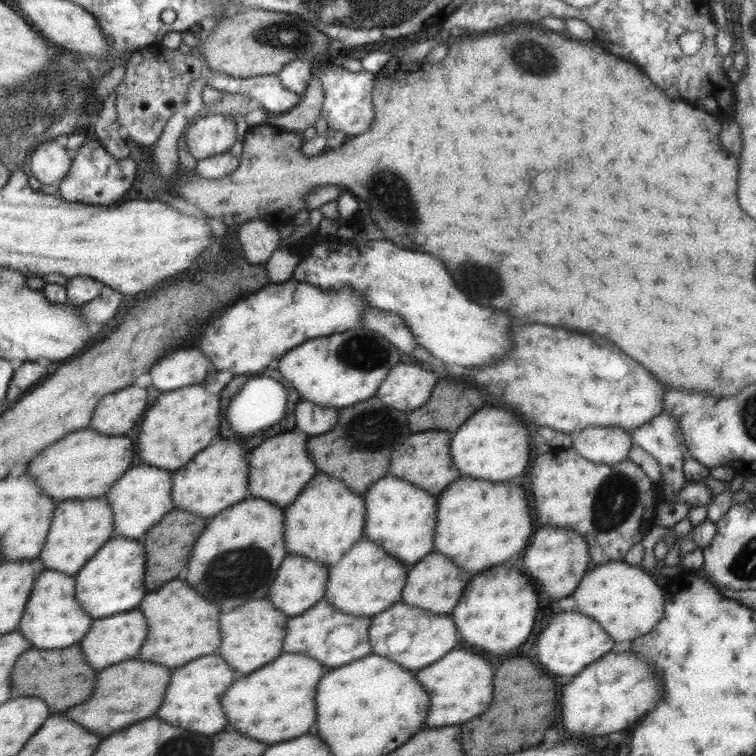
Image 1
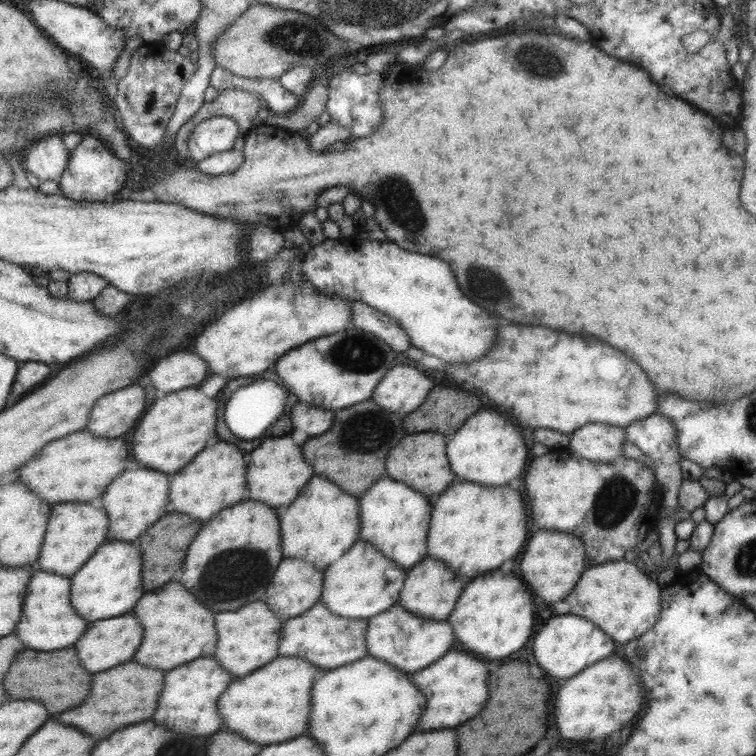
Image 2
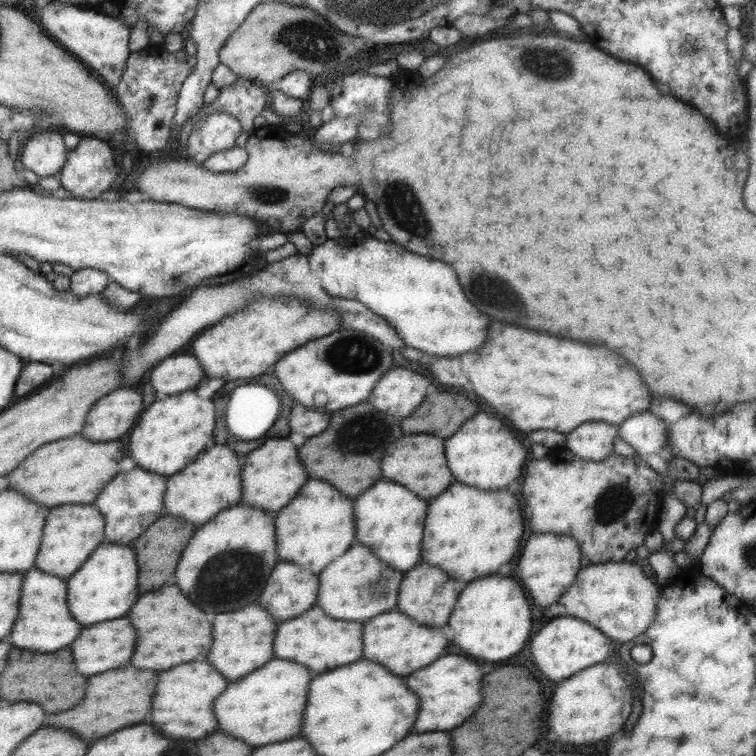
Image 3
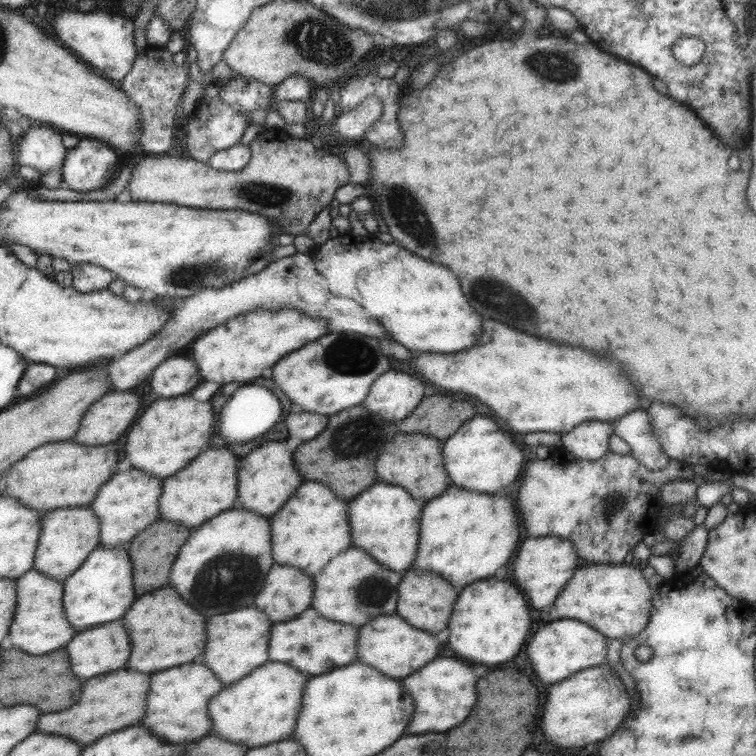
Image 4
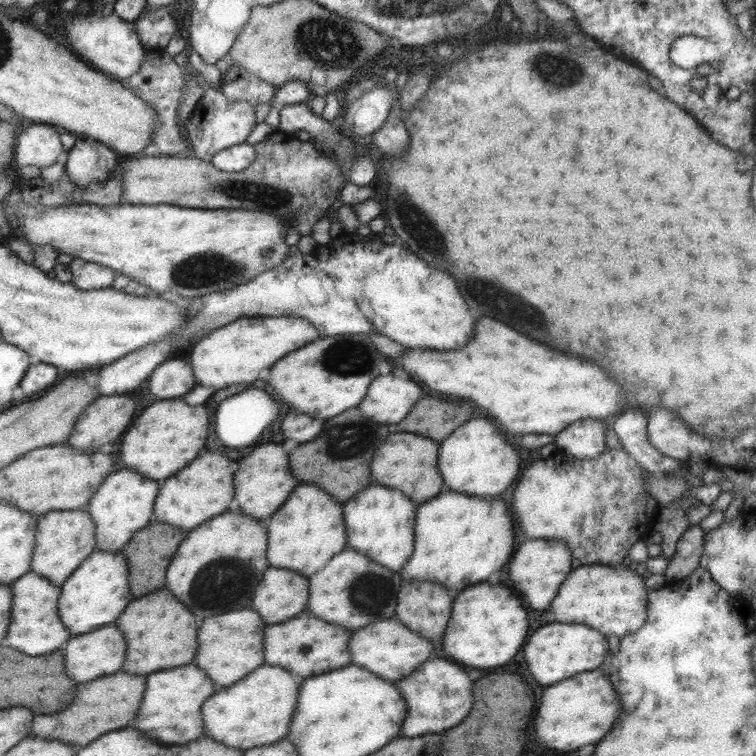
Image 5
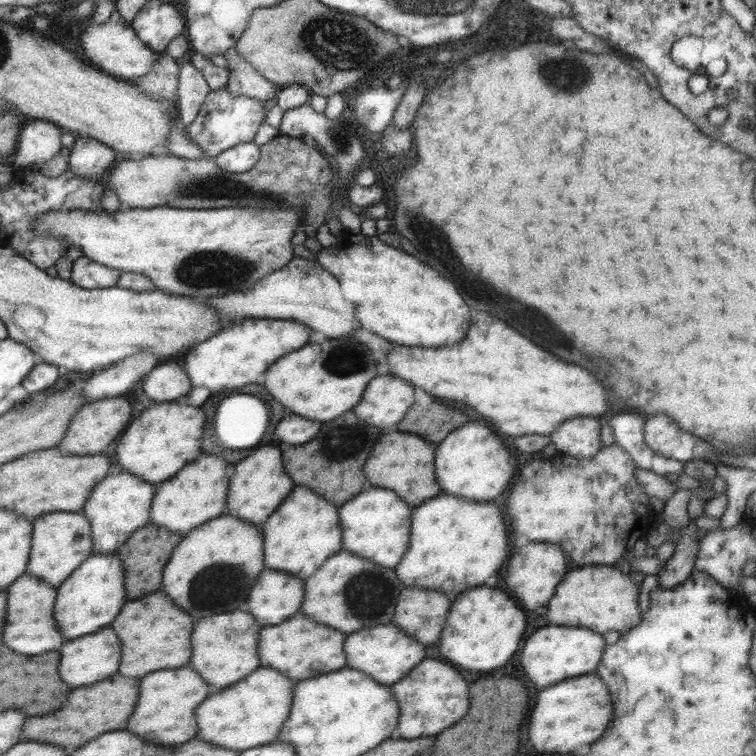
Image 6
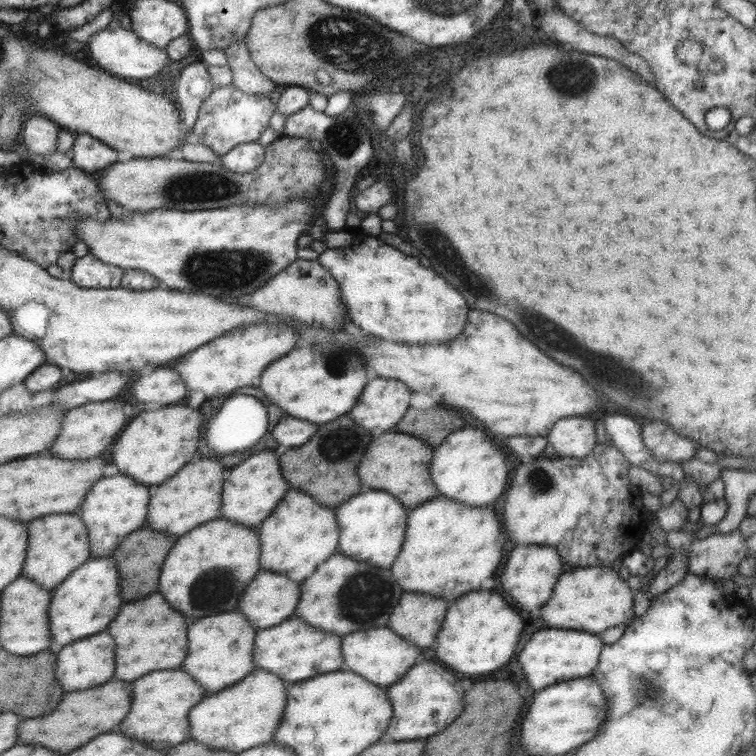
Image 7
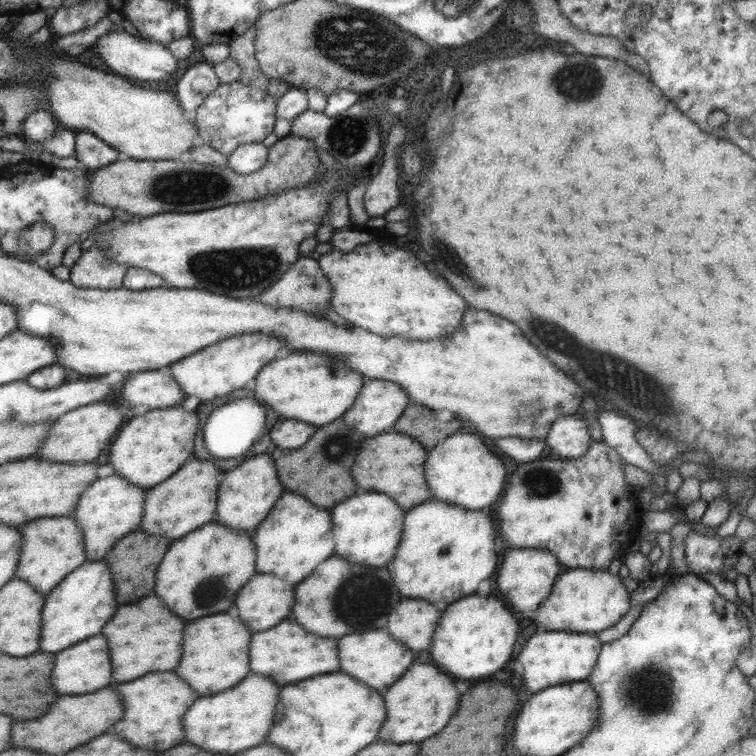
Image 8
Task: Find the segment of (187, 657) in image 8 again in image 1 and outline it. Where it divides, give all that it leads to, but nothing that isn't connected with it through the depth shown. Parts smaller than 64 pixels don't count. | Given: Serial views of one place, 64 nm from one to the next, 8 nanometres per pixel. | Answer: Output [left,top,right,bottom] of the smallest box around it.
[219,598,288,675]

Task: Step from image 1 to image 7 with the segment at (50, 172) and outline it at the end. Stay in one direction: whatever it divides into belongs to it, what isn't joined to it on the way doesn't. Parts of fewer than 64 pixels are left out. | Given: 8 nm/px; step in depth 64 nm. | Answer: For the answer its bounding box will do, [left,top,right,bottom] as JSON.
[19,114,60,154]

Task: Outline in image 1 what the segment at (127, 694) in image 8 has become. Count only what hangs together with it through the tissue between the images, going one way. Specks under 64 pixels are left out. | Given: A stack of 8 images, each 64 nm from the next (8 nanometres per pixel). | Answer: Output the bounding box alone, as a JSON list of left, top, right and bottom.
[157,653,239,736]

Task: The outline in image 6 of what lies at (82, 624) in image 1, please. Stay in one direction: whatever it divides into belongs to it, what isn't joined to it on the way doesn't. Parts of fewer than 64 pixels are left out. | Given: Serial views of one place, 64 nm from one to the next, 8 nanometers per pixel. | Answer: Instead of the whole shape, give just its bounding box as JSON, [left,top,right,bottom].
[1,573,63,656]

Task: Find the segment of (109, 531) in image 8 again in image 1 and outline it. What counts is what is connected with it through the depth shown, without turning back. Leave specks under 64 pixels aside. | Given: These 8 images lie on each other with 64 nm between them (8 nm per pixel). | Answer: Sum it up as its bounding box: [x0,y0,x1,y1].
[103,462,174,540]

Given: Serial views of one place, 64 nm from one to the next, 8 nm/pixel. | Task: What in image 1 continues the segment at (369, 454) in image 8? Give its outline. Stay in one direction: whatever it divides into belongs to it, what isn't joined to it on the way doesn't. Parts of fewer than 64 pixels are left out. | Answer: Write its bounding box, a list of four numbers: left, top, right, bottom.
[388,429,460,496]

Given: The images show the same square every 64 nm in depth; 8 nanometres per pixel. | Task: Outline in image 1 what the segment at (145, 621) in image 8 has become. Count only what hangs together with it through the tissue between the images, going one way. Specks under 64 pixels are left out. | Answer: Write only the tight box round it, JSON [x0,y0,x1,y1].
[138,576,221,668]

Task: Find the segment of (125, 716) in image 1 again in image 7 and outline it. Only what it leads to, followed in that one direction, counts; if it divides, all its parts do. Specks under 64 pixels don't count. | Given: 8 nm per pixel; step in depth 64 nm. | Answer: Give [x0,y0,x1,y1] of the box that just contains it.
[17,678,131,754]

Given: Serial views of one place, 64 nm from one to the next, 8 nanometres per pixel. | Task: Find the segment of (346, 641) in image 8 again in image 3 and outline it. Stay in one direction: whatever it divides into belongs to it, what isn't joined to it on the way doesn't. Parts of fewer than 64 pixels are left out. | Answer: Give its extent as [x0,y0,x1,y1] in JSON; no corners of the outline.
[362,609,450,676]

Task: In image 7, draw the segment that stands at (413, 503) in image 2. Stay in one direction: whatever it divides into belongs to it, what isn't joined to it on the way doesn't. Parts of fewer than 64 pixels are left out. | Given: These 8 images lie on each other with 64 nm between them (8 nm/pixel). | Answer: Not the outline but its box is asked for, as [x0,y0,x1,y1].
[334,489,409,569]

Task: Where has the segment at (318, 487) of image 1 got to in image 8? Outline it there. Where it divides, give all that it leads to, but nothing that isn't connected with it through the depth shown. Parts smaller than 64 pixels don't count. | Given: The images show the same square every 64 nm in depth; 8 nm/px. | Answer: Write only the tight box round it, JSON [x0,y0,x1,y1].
[251,490,334,585]

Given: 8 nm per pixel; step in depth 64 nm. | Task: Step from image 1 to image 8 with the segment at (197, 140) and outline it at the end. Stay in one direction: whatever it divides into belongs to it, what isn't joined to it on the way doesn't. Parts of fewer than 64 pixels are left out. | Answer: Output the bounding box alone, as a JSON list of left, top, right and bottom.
[194,82,276,157]

